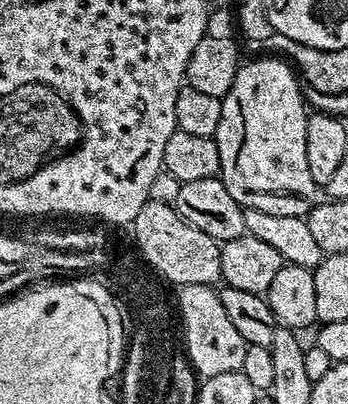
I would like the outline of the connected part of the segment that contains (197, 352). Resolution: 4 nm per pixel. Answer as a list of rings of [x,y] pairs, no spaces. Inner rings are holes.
[[[182,285],[179,291],[179,311],[183,314],[183,335],[187,338],[185,354],[200,376],[233,373],[243,370],[247,342],[237,333],[221,305],[219,291],[211,285]]]

